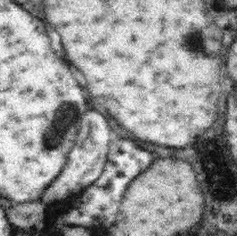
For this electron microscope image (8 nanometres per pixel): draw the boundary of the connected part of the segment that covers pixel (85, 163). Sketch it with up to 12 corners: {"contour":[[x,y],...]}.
{"contour":[[96,110],[80,120],[66,166],[40,200],[63,202],[96,182],[112,139]]}

